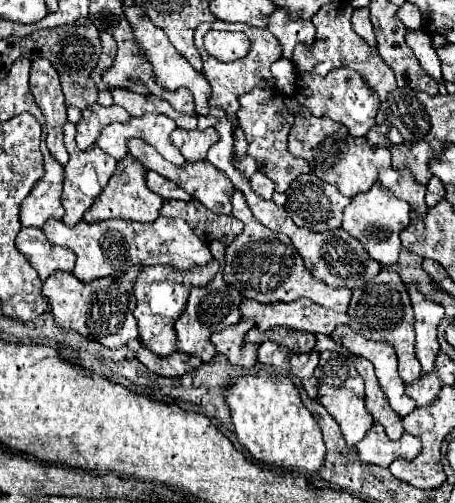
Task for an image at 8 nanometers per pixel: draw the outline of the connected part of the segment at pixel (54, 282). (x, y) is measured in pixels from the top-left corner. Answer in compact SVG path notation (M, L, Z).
M131 266L121 278L99 278L95 282L81 282L71 272L55 272L43 284L43 294L49 298L51 312L55 322L65 330L75 330L81 336L95 340L107 348L117 348L135 340L137 320L133 316L135 296L133 282L139 272L139 266Z

